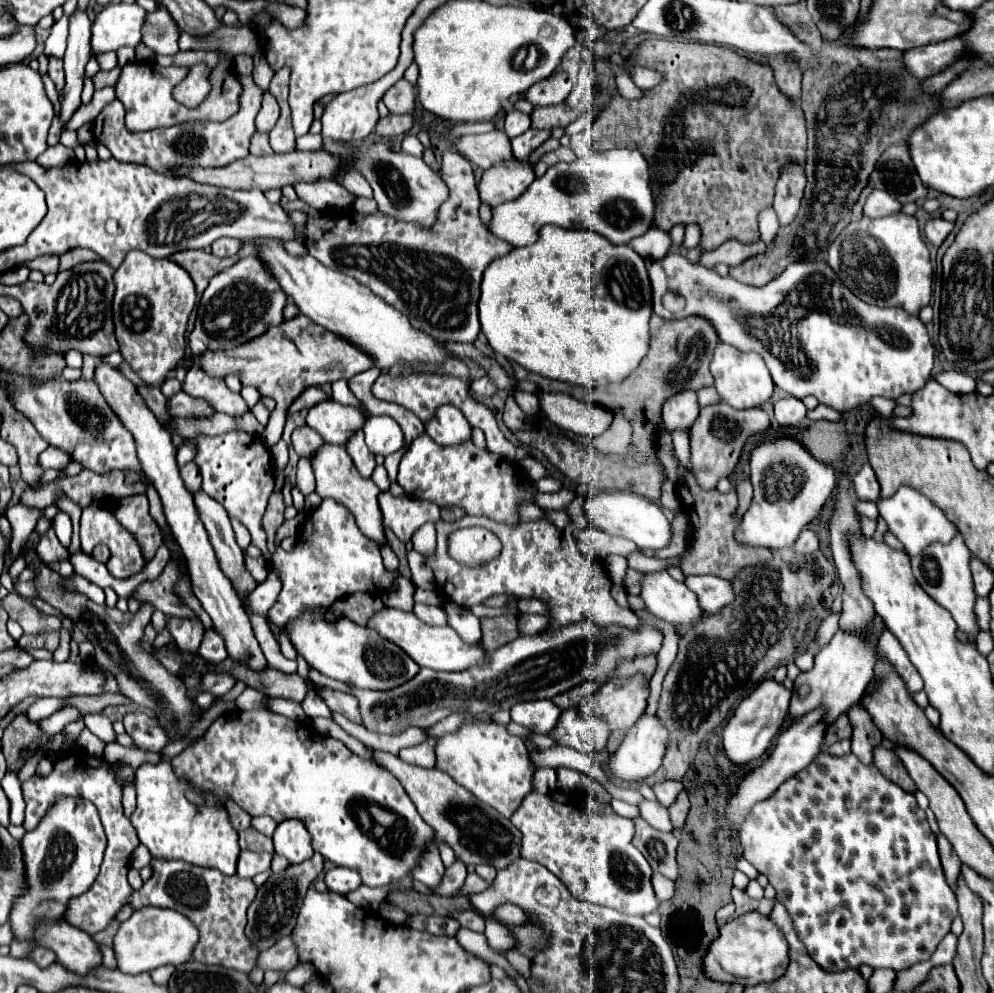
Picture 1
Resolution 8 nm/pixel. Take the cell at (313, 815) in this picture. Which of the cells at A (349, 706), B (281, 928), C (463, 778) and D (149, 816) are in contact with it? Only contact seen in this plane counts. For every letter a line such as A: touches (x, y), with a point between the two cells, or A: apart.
A: apart
B: touches (320, 854)
C: apart
D: touches (194, 787)

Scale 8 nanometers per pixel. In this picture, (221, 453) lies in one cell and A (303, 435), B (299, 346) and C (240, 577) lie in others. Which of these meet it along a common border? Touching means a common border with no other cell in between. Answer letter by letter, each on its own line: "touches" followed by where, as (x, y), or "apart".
A: apart
B: touches (263, 442)
C: touches (218, 501)

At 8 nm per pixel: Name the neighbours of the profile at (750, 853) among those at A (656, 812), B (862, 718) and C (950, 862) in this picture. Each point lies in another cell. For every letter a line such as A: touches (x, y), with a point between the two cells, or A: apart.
A: apart
B: touches (859, 758)
C: touches (941, 864)

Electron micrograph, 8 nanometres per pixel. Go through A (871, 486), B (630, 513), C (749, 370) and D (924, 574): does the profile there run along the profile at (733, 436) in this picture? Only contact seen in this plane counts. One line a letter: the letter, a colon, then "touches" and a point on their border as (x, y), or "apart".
A: apart
B: apart
C: touches (739, 409)
D: apart

